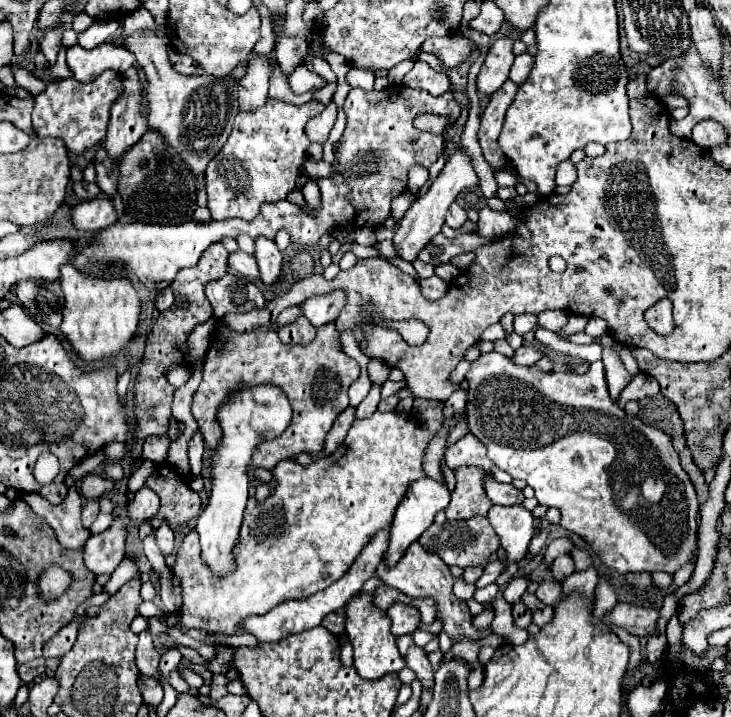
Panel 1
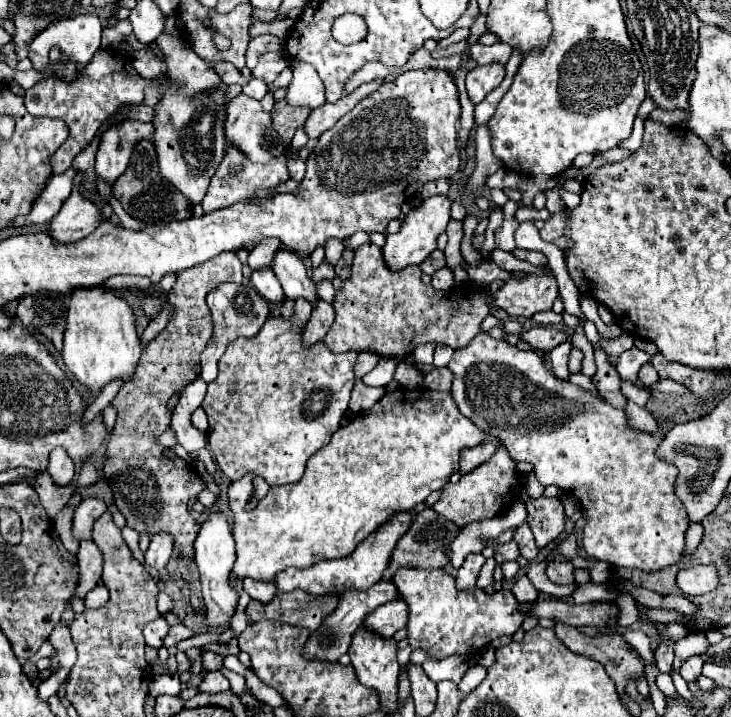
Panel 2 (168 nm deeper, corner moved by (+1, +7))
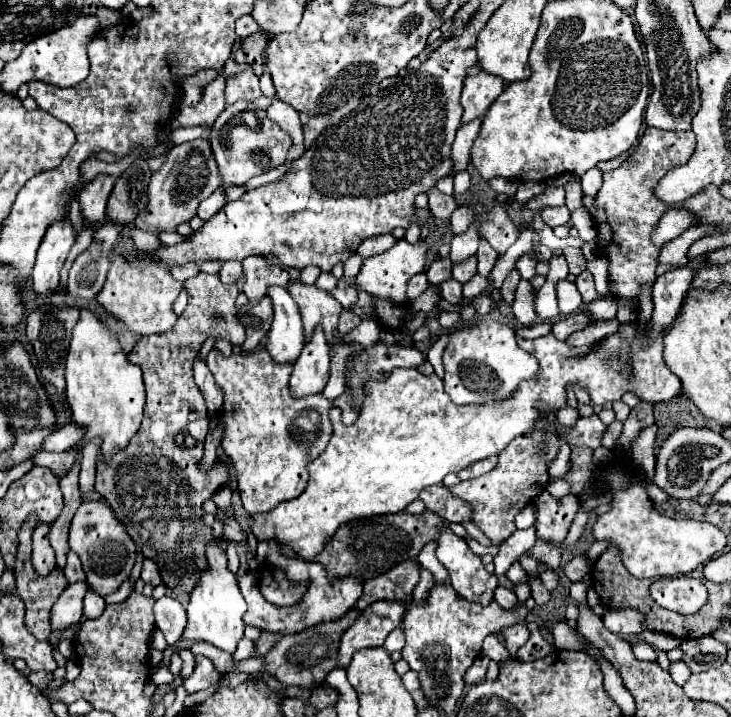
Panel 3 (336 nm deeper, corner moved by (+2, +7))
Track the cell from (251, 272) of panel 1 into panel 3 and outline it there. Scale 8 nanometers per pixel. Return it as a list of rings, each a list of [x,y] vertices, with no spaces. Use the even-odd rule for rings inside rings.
[[[280,285],[268,287],[268,297],[274,305],[274,323],[266,349],[278,363],[294,363],[304,347],[304,327],[296,301]]]

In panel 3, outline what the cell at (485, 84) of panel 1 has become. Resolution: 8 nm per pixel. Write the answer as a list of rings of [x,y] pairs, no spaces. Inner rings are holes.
[[[476,73],[468,75],[464,79],[464,89],[462,89],[462,107],[464,107],[464,117],[462,121],[468,123],[476,117],[482,117],[486,109],[494,103],[494,99],[502,93],[504,81],[502,77],[494,77],[490,73]]]

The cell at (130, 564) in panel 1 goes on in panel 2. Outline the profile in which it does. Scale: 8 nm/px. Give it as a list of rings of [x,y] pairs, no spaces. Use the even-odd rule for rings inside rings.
[[[99,585],[99,587],[91,589],[91,591],[85,595],[83,601],[85,601],[85,607],[87,607],[87,609],[99,609],[99,607],[103,607],[103,605],[109,601],[109,591],[107,591],[107,587]]]

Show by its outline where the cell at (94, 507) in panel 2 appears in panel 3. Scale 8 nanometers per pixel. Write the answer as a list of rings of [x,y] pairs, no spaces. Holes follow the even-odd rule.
[[[84,501],[78,507],[70,525],[68,543],[70,543],[70,549],[74,549],[80,555],[90,589],[100,593],[102,597],[114,593],[122,585],[122,581],[130,577],[138,547],[128,537],[128,533],[124,531],[124,525],[114,517],[112,509],[106,503]]]

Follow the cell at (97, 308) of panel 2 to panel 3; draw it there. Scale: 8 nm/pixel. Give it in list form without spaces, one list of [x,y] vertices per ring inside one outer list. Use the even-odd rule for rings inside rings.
[[[80,309],[66,357],[66,399],[74,421],[86,427],[86,439],[102,437],[100,455],[104,457],[126,447],[142,421],[144,383],[142,369],[138,367],[140,365],[130,363],[116,333],[108,329],[94,311]]]

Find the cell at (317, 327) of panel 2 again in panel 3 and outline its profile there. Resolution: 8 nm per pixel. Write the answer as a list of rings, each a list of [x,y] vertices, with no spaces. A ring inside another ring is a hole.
[[[316,327],[312,339],[304,345],[300,357],[294,363],[294,371],[290,377],[292,397],[320,393],[328,381],[328,373],[330,373],[328,343],[322,327]]]

